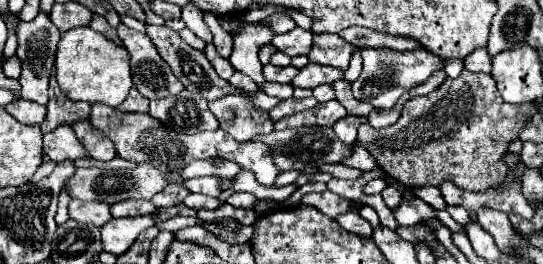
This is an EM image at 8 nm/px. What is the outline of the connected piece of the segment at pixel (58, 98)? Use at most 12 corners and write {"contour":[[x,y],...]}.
{"contour":[[52,74],[42,134],[90,118],[88,102],[72,102]]}

